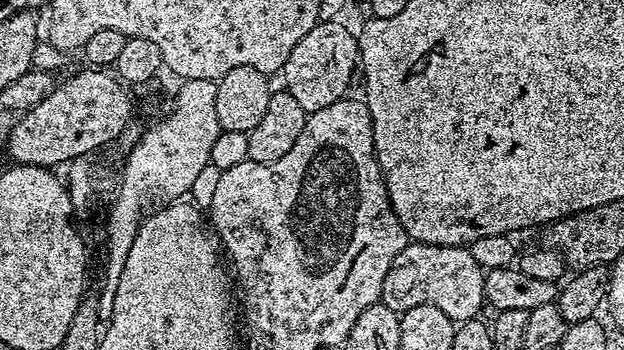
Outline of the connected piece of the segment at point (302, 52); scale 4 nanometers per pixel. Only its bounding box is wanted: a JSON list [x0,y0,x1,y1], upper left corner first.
[282,19,358,112]

